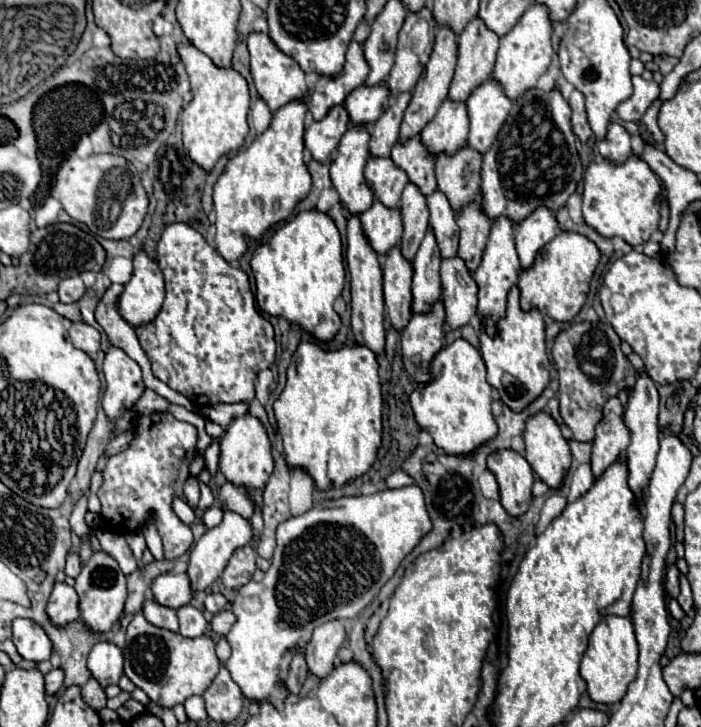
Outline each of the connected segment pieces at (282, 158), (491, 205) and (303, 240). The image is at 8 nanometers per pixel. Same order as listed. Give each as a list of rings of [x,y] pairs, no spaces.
[[[299,100],[279,108],[267,132],[231,158],[223,176],[213,186],[217,228],[215,248],[227,262],[239,260],[249,246],[261,240],[271,226],[283,222],[293,208],[307,198],[311,190],[311,176],[303,162],[305,114],[307,104]]]
[[[527,90],[509,112],[493,146],[481,162],[481,210],[491,220],[507,216],[513,226],[539,206],[557,212],[579,188],[583,166],[571,130],[571,108],[559,90]]]
[[[317,210],[299,212],[295,220],[275,230],[269,242],[253,254],[251,268],[257,288],[255,298],[265,314],[303,326],[321,342],[335,338],[341,328],[341,318],[333,310],[333,302],[343,292],[345,266],[339,230],[327,214]]]

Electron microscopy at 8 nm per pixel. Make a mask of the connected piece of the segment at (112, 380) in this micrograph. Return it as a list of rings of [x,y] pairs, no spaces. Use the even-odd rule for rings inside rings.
[[[109,346],[103,362],[107,390],[103,394],[103,410],[113,420],[129,410],[145,390],[139,364],[121,348]]]

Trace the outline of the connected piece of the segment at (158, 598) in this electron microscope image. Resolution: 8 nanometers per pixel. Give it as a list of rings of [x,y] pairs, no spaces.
[[[161,574],[155,578],[153,584],[151,584],[151,592],[155,592],[153,598],[161,606],[177,610],[177,608],[189,604],[189,600],[191,600],[191,586],[187,582],[187,574],[177,574],[177,576]]]

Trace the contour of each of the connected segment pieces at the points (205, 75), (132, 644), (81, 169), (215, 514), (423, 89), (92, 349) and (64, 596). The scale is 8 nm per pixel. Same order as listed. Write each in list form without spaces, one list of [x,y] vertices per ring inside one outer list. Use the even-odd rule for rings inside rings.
[[[189,42],[179,44],[179,54],[187,68],[191,90],[193,90],[193,100],[183,108],[183,114],[181,114],[183,146],[189,158],[199,168],[203,168],[205,172],[211,172],[217,160],[229,154],[231,150],[241,148],[249,134],[249,124],[247,124],[249,88],[245,78],[239,72],[217,68],[203,52],[195,50],[195,46],[191,46]]]
[[[137,612],[127,626],[123,658],[125,676],[137,688],[141,688],[153,704],[163,708],[173,708],[177,704],[183,704],[193,694],[203,694],[211,686],[215,674],[219,672],[215,642],[209,636],[183,638],[177,632],[151,626],[141,612]]]
[[[93,154],[87,158],[69,156],[57,172],[51,196],[63,204],[71,218],[87,224],[95,236],[111,240],[131,238],[141,228],[147,214],[147,194],[139,172],[129,160],[117,154]]]
[[[211,506],[209,510],[205,510],[205,512],[201,514],[201,520],[203,520],[203,524],[205,524],[207,528],[215,528],[215,526],[219,526],[221,520],[223,520],[223,510],[217,508],[217,506]]]
[[[439,28],[435,34],[435,46],[433,46],[431,58],[429,58],[427,66],[423,68],[423,74],[421,74],[421,78],[419,78],[413,94],[411,94],[411,102],[409,102],[405,116],[403,116],[403,122],[401,122],[401,136],[399,136],[401,144],[415,138],[431,122],[433,116],[437,114],[441,102],[447,98],[447,90],[449,90],[449,84],[451,84],[451,78],[455,72],[455,54],[457,54],[455,34],[449,28]]]
[[[73,322],[73,326],[69,328],[69,336],[73,346],[87,354],[95,354],[99,350],[99,330],[85,322]]]
[[[57,582],[47,604],[47,616],[53,626],[67,626],[69,622],[79,620],[79,600],[71,586],[65,582]]]

